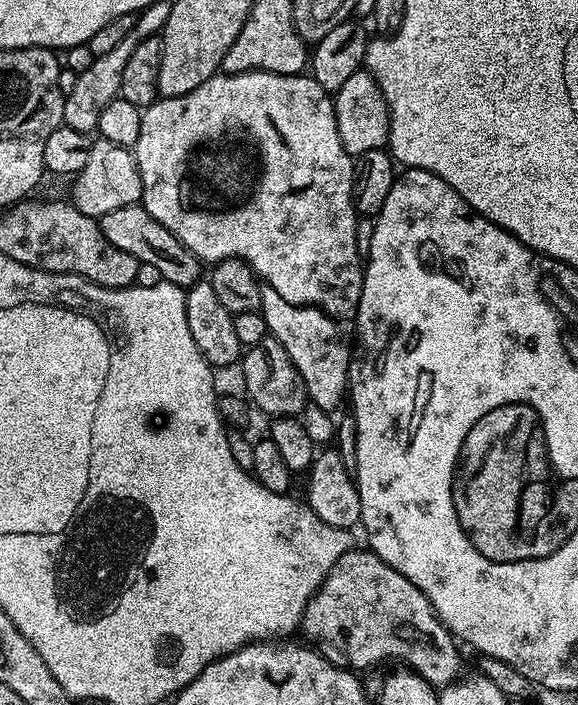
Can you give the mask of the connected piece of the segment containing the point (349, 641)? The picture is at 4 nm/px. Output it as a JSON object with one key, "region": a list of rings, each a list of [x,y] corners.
{"region":[[[352,548],[345,551],[340,560],[331,567],[323,587],[313,596],[304,611],[301,631],[322,642],[336,642],[344,638],[347,646],[347,665],[354,670],[374,666],[384,660],[402,660],[413,671],[433,687],[445,688],[460,675],[460,654],[455,637],[441,622],[429,598],[418,590],[408,578],[396,568],[378,558],[376,552],[368,548]]]}

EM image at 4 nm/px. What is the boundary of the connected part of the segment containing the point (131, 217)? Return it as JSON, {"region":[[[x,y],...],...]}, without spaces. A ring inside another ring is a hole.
{"region":[[[139,203],[112,210],[105,216],[99,217],[99,221],[102,234],[106,234],[106,242],[114,242],[118,250],[126,250],[126,254],[134,254],[134,258],[142,263],[155,265],[167,283],[177,284],[187,290],[201,279],[202,261]]]}

